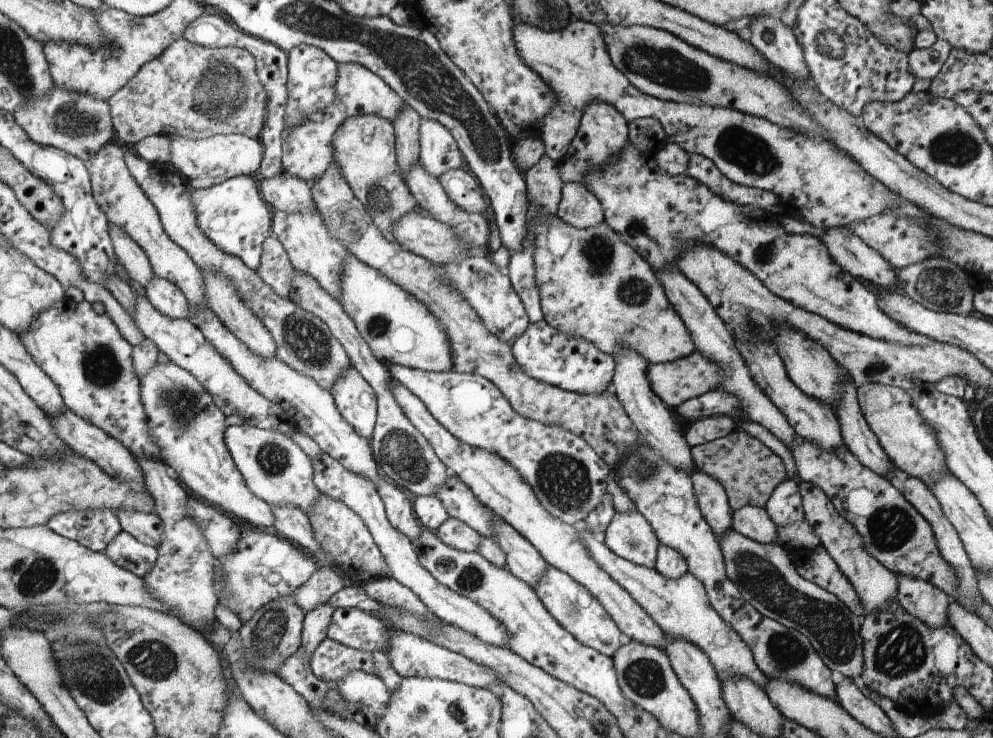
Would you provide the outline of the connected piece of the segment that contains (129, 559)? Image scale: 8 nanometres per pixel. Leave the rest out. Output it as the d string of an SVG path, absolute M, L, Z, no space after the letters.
M120 531L114 540L108 543L106 554L118 565L129 569L137 577L143 577L157 561L156 547L138 542L129 532Z

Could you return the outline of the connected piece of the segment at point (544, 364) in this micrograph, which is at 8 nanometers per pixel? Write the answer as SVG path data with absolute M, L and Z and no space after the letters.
M544 318L529 327L512 342L513 355L518 366L529 377L557 386L566 391L585 394L600 394L612 389L613 374L616 367L614 356L602 352L595 344L585 338L558 332Z

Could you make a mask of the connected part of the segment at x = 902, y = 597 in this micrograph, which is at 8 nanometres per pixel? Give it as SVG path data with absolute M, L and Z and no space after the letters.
M897 575L897 579L896 598L912 616L932 628L948 624L950 596L921 578Z

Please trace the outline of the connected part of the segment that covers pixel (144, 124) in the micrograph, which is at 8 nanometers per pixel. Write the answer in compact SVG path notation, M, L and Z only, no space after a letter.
M183 36L176 39L163 53L140 67L119 91L110 98L116 141L123 147L134 146L152 135L180 135L189 139L207 139L214 135L240 133L258 139L264 124L266 91L257 75L255 56L242 47L208 48L191 43Z

